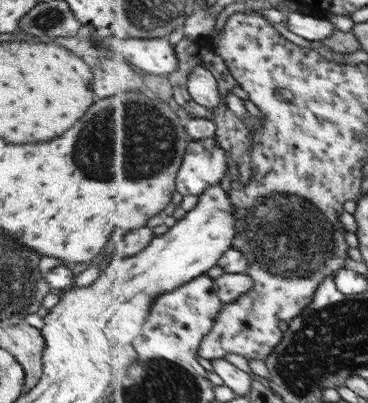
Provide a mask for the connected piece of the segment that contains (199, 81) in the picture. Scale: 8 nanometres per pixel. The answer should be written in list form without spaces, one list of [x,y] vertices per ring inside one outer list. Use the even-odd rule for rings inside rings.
[[[202,65],[194,66],[188,74],[188,92],[194,102],[205,108],[214,109],[220,106],[214,75]]]

